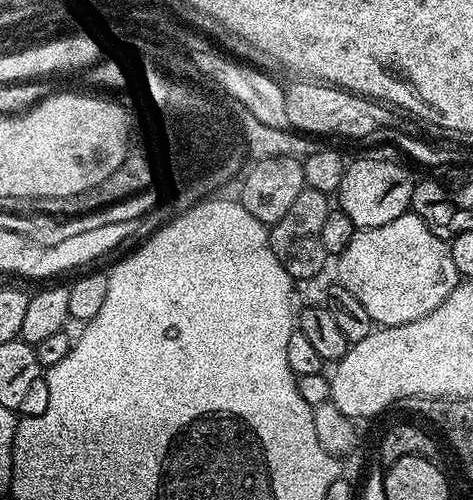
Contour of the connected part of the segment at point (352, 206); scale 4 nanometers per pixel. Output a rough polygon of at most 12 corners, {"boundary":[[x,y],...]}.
{"boundary":[[349,160],[339,212],[357,229],[409,212],[416,181],[396,161]]}

